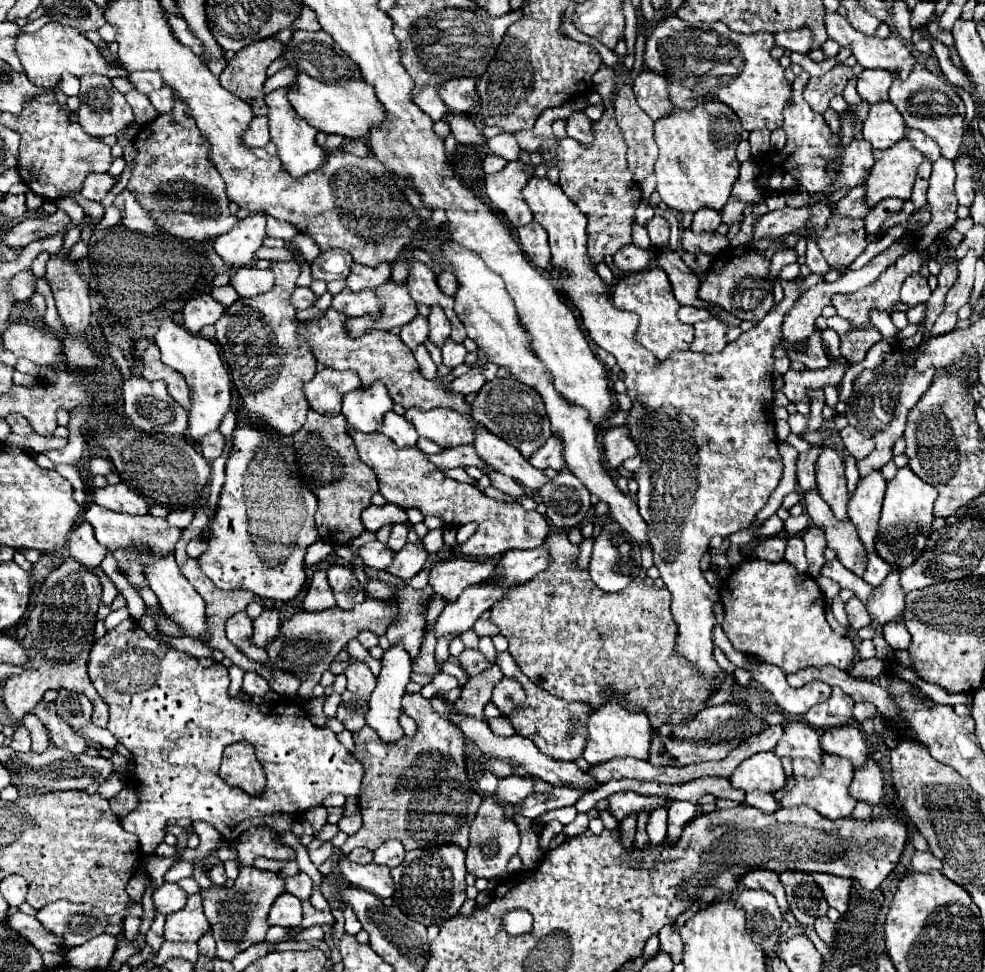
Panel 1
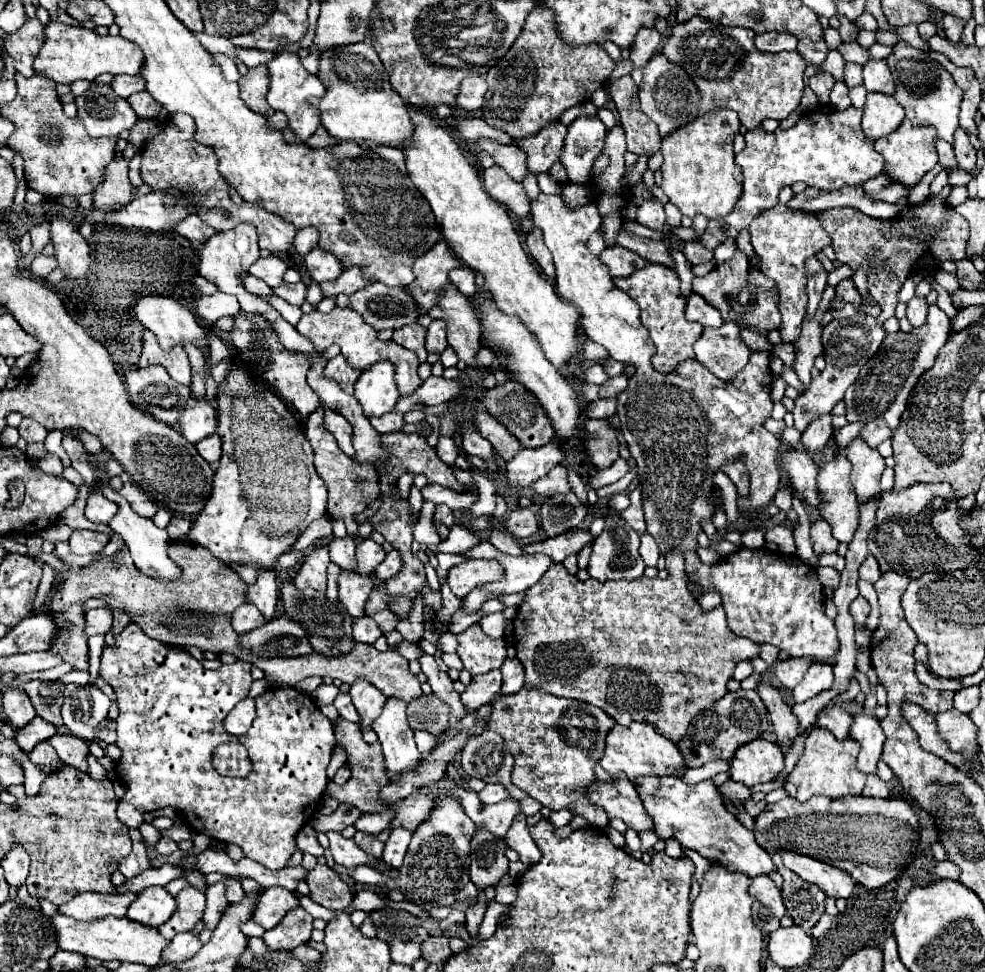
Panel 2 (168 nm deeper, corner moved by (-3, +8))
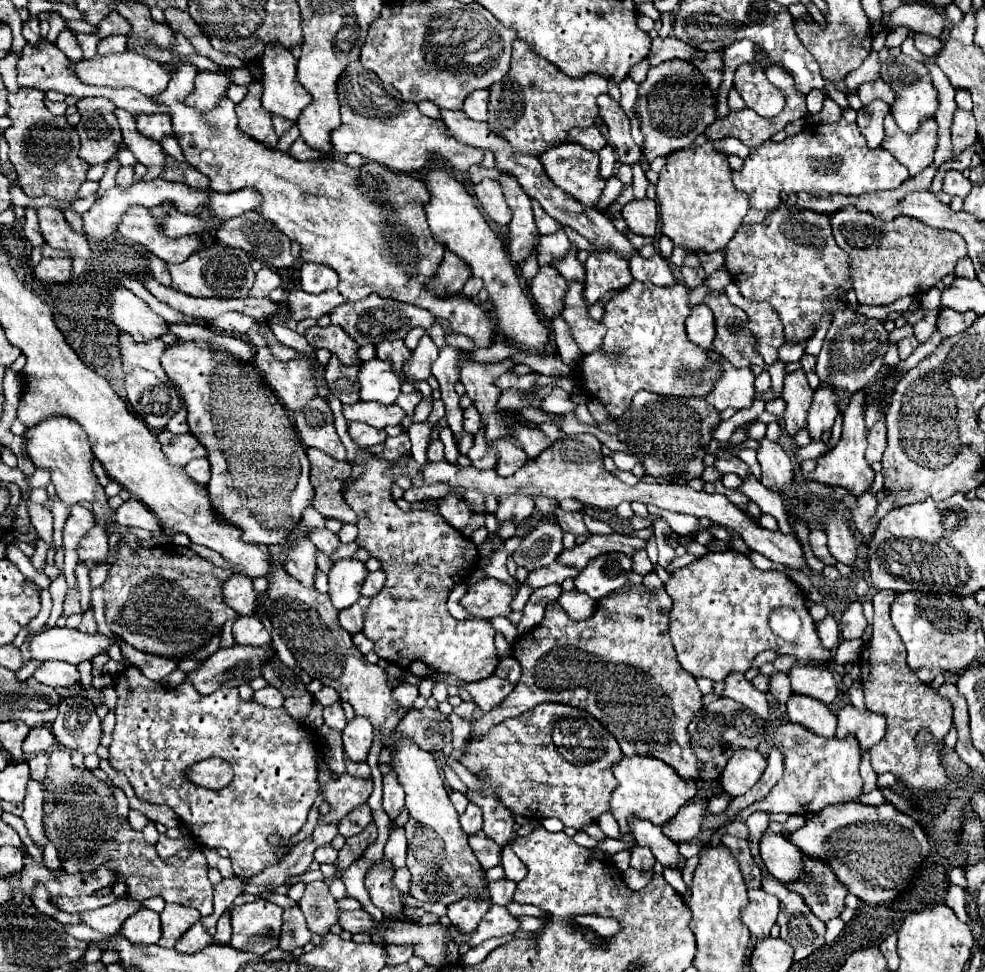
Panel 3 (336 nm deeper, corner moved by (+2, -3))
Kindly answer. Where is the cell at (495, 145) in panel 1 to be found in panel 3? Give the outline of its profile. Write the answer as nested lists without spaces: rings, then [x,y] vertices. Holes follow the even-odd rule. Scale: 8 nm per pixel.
[[[353,62],[337,82],[341,104],[341,126],[331,132],[331,144],[337,154],[357,152],[371,162],[379,162],[395,172],[413,172],[425,166],[433,156],[445,160],[453,170],[467,172],[473,164],[483,160],[483,150],[455,140],[443,120],[423,116],[413,102],[401,102],[393,86],[383,84],[361,62]]]

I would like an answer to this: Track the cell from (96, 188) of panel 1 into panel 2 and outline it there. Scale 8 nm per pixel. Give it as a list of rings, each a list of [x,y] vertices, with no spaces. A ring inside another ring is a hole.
[[[114,159],[106,167],[104,181],[94,191],[94,207],[96,209],[122,209],[132,201],[134,185],[128,179],[128,161]]]

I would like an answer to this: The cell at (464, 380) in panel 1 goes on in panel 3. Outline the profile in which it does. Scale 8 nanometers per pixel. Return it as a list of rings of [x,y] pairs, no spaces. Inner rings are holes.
[[[357,402],[353,406],[343,406],[343,414],[347,422],[365,422],[375,428],[401,426],[401,420],[407,416],[405,410],[397,404],[379,406],[375,402]]]

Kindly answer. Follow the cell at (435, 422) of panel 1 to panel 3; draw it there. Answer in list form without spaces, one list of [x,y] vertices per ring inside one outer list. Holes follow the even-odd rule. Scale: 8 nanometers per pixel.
[[[507,438],[493,440],[491,448],[497,454],[495,472],[499,472],[499,476],[511,476],[527,462],[527,454]]]

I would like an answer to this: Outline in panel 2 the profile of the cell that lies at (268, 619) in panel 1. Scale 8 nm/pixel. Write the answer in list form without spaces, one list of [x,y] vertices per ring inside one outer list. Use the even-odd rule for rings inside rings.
[[[258,569],[256,573],[256,583],[248,585],[246,601],[254,603],[270,621],[276,613],[276,603],[278,603],[278,583],[274,571],[268,569]]]

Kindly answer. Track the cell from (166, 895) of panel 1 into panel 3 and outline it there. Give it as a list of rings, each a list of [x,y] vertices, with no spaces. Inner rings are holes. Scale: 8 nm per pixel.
[[[141,908],[123,922],[121,932],[133,944],[157,944],[161,938],[161,918],[157,912]]]

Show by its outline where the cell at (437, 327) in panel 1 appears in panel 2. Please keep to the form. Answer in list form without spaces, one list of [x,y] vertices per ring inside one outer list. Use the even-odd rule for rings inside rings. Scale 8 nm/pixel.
[[[432,321],[426,333],[426,351],[428,353],[442,353],[448,347],[446,343],[446,323]]]

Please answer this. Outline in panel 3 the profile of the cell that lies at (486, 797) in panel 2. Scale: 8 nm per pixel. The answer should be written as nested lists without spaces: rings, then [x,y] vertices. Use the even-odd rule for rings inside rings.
[[[469,804],[465,814],[461,814],[461,828],[465,834],[475,834],[483,828],[483,812],[479,806]]]

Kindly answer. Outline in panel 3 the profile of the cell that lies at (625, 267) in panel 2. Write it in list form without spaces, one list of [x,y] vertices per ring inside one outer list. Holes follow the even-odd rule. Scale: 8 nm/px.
[[[591,252],[585,262],[585,300],[595,304],[605,292],[625,288],[633,282],[629,262],[613,252]]]

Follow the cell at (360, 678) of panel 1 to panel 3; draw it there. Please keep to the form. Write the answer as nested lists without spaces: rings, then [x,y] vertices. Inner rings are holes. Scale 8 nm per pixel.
[[[355,714],[353,720],[343,730],[343,748],[347,756],[355,762],[367,760],[367,752],[373,742],[373,726],[367,716]]]

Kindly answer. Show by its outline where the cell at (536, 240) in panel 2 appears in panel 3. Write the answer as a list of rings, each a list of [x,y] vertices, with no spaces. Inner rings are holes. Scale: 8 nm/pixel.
[[[539,266],[535,278],[531,280],[531,294],[545,318],[553,318],[563,308],[563,296],[567,292],[567,282],[553,266]]]

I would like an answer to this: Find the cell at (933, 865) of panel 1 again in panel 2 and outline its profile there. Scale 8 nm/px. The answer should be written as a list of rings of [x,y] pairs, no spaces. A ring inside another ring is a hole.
[[[942,861],[936,865],[936,875],[940,879],[954,879],[960,881],[960,867],[956,867],[952,861]]]

